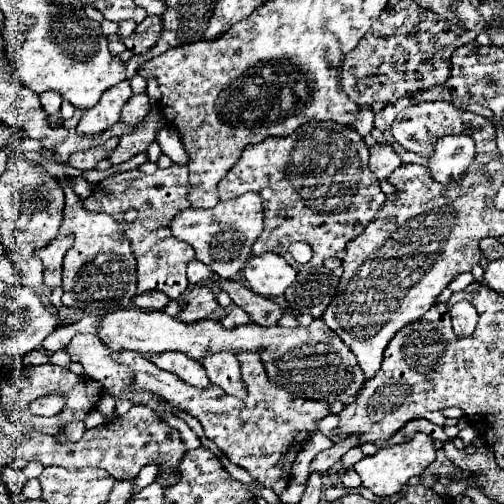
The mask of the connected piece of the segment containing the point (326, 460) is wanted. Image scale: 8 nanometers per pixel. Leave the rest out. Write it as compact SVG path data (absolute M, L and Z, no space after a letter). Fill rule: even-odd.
M350 436L350 438L346 438L346 440L340 440L340 442L334 444L332 448L320 452L320 454L312 460L310 470L318 470L318 472L330 470L350 448L354 448L354 446L358 446L358 444L360 444L358 436Z

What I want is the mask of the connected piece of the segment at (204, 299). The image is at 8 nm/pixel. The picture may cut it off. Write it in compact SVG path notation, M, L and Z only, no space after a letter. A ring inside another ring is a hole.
M196 284L196 286L192 286L192 290L188 292L188 296L186 296L186 306L184 306L184 310L178 314L178 318L180 318L182 322L198 322L198 320L210 316L216 306L218 306L218 302L216 302L216 296L214 296L212 288L210 288L210 286L204 286L204 284L202 284L202 286Z

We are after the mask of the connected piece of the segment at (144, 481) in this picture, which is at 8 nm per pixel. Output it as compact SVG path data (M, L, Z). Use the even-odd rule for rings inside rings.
M148 464L148 466L144 466L144 468L140 470L138 478L136 478L136 492L140 492L144 486L152 484L154 478L156 478L156 474L158 474L158 464Z

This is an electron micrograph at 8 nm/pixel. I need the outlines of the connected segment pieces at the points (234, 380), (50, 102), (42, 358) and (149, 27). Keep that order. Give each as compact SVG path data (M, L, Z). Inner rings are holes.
M214 354L212 358L206 358L202 366L210 382L214 386L220 386L226 394L238 400L244 400L248 396L248 390L240 372L240 362L236 360L234 354Z
M52 90L50 92L44 92L44 94L40 94L40 104L42 104L42 108L44 108L44 112L48 116L54 116L54 114L60 112L62 96L58 92L52 92Z
M32 350L24 356L24 364L32 364L32 366L38 366L38 364L46 364L48 362L48 352L46 350Z
M146 16L146 20L142 24L138 24L138 28L132 32L132 36L124 38L122 42L134 54L146 54L158 42L160 34L162 34L162 18L160 16Z

